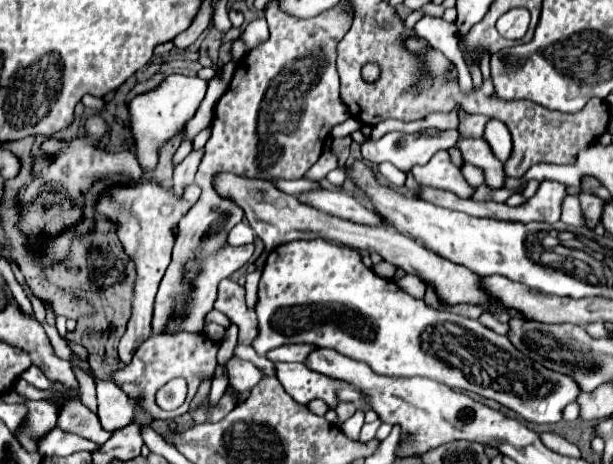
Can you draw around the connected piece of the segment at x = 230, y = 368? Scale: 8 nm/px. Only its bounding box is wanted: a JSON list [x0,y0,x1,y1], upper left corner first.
[227,357,261,391]

